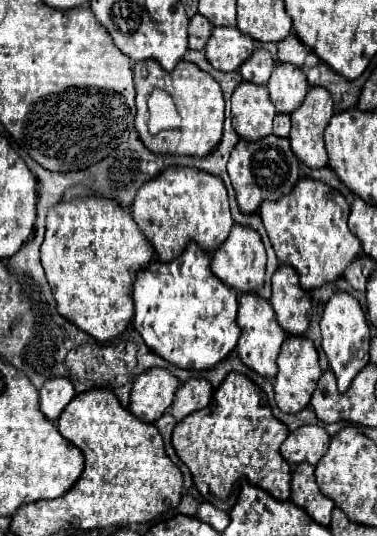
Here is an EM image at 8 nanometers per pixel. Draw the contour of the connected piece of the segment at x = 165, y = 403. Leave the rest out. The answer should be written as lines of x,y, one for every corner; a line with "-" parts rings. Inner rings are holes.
149,368
137,376
129,410
143,422
155,422
171,406
179,380
167,368

